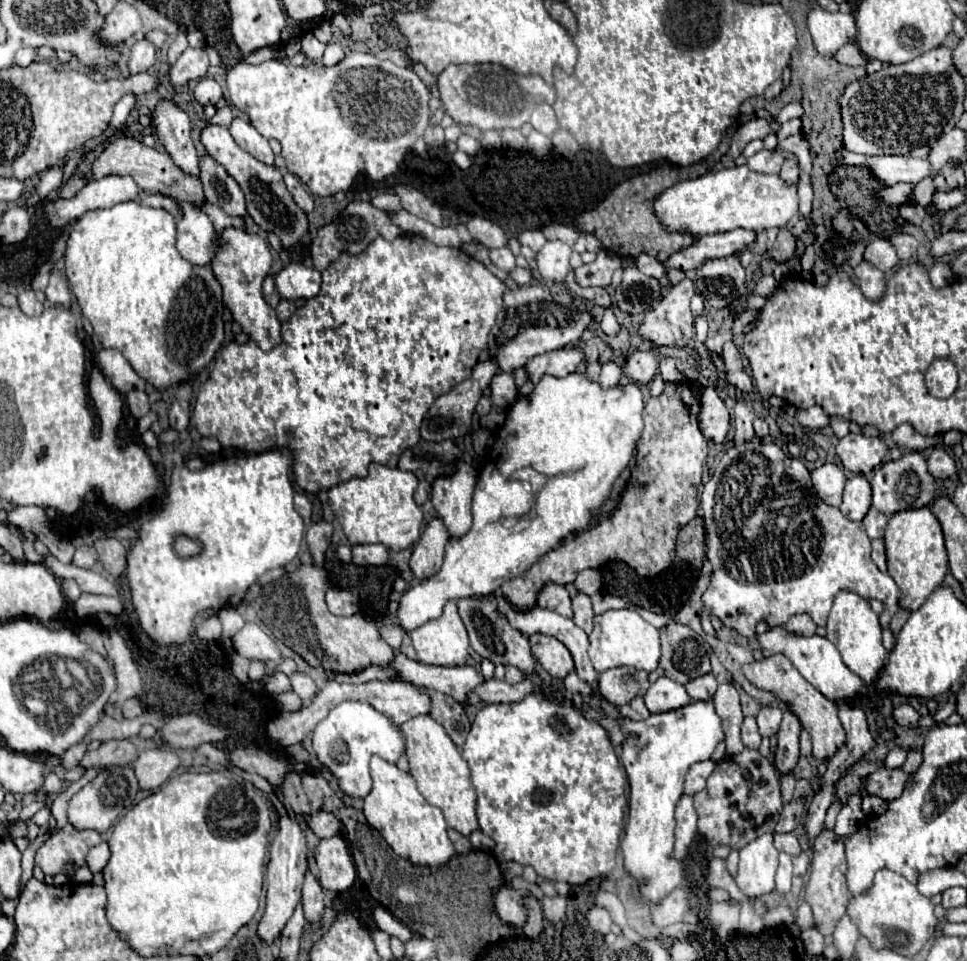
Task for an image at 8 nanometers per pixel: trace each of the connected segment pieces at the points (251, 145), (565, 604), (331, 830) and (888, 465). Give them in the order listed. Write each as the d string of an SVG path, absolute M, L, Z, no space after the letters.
M233 118L229 132L243 150L247 150L251 156L261 160L263 164L273 166L273 150L269 146L267 138L263 138L249 122L245 122L241 118Z
M547 584L547 586L541 590L541 594L539 594L537 606L547 608L547 610L553 610L553 612L557 612L557 614L561 614L561 616L573 618L571 598L569 598L569 592L565 590L565 586Z
M315 812L309 816L307 824L319 838L331 838L341 830L341 822L331 812Z
M909 452L903 454L899 460L889 460L875 468L875 476L871 478L873 488L873 508L881 510L885 516L891 516L901 510L909 508L921 508L935 500L935 478L927 470L927 462L921 452Z

